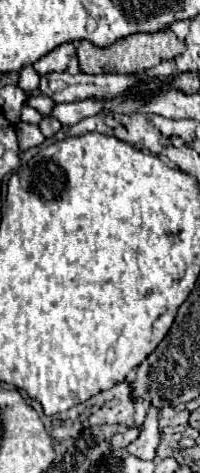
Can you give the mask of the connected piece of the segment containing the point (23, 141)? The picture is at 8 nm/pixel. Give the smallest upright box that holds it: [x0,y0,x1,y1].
[16,122,44,150]

